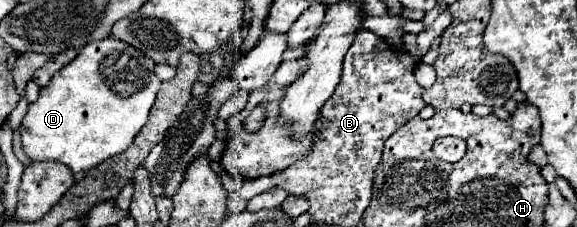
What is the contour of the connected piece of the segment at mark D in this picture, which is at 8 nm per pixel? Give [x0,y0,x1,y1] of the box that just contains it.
[20,38,160,174]

